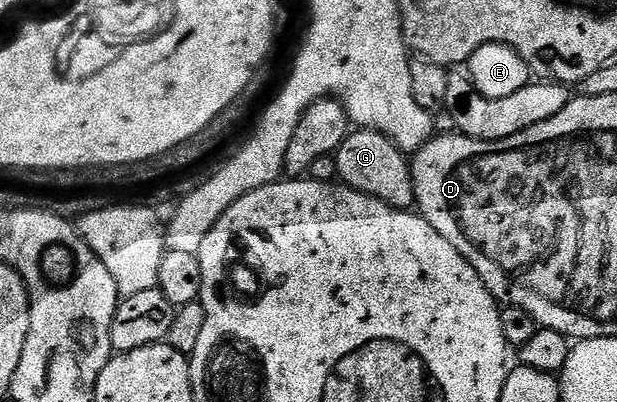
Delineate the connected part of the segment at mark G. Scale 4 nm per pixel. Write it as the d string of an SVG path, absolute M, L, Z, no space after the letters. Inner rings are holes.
M356 128L348 132L347 138L343 140L341 147L335 150L333 156L339 172L338 180L347 188L384 201L394 209L411 211L416 208L408 154L395 146L384 133Z

